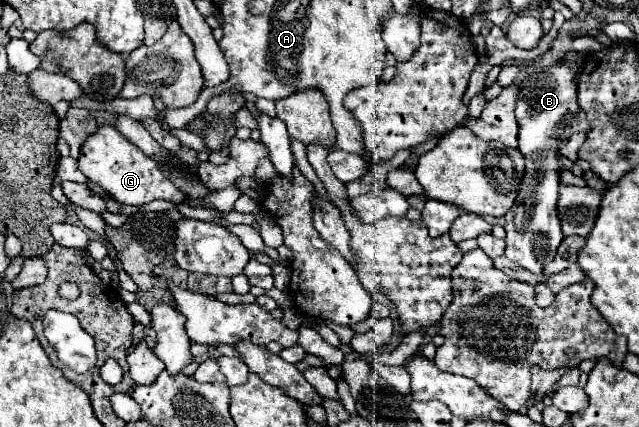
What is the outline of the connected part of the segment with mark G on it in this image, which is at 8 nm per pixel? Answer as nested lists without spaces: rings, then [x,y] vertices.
[[[100,127],[96,135],[90,135],[82,149],[78,159],[80,171],[94,183],[98,183],[112,199],[124,203],[124,205],[144,205],[154,199],[164,199],[170,203],[182,203],[184,195],[172,187],[168,177],[160,171],[156,161],[148,155],[144,155],[138,147],[134,147],[118,129],[114,127]]]

